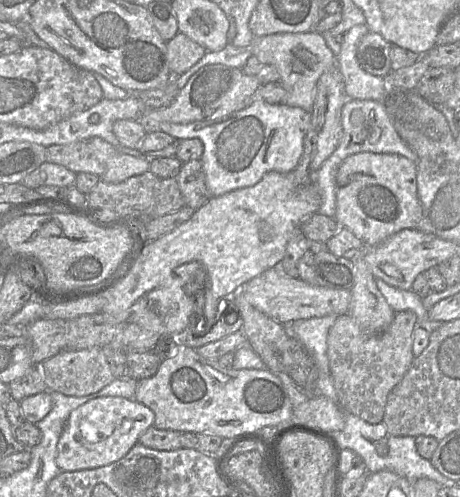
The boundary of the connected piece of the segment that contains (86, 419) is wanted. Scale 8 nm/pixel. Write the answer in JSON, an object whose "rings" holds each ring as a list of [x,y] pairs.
{"rings":[[[113,396],[94,398],[70,413],[57,443],[56,465],[62,472],[73,472],[114,463],[138,443],[144,431],[154,426],[154,420],[154,412],[136,399]]]}

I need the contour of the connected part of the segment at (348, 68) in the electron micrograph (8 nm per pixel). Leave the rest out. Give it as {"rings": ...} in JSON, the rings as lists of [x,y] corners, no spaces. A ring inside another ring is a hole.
{"rings":[[[366,24],[348,30],[343,36],[337,62],[344,78],[347,99],[374,100],[384,104],[386,85],[383,77],[365,72],[357,60],[358,45],[368,32]]]}

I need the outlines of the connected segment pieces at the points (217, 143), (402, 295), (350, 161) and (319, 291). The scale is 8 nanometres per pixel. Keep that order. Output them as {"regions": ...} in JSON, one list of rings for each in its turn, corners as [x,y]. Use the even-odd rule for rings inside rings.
{"regions":[[[[250,102],[243,109],[215,120],[176,124],[163,122],[158,130],[177,140],[197,138],[204,146],[201,157],[206,186],[211,197],[250,187],[270,171],[293,171],[303,154],[311,113],[284,103]]],[[[375,278],[375,283],[387,303],[395,312],[411,310],[417,316],[417,326],[421,326],[429,333],[439,328],[444,322],[430,320],[428,309],[422,304],[422,299],[411,290],[402,290],[391,286],[380,278]]],[[[362,152],[345,158],[336,173],[334,218],[340,228],[350,230],[367,247],[376,246],[403,229],[416,228],[422,218],[416,174],[416,163],[399,154]]],[[[278,265],[245,283],[241,291],[253,307],[283,325],[290,325],[299,319],[348,314],[351,301],[349,289],[308,284],[300,278],[287,276]]]]}

